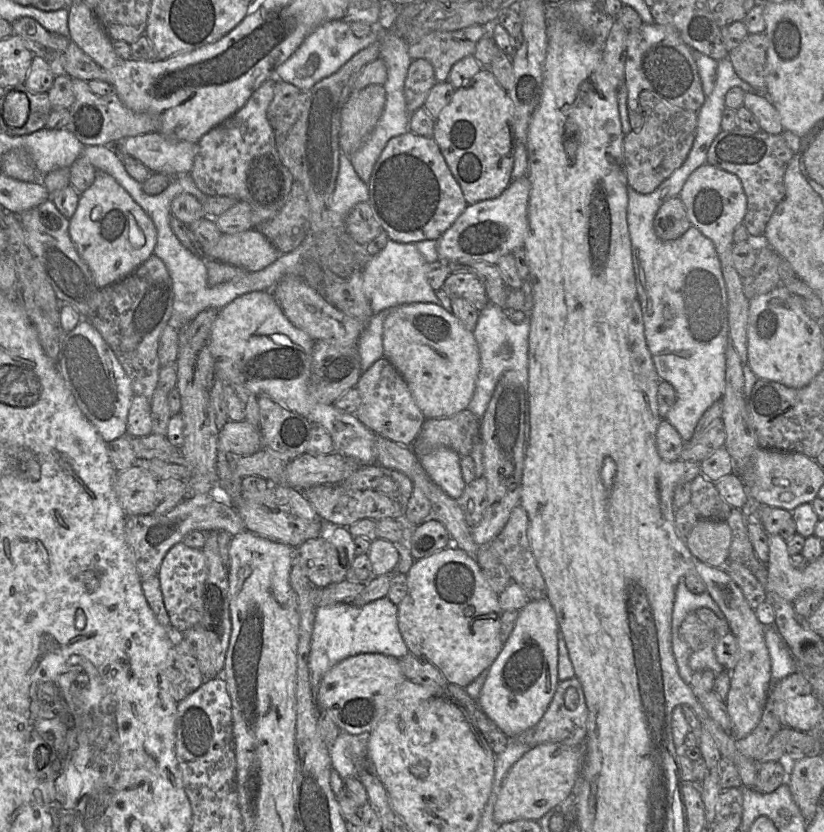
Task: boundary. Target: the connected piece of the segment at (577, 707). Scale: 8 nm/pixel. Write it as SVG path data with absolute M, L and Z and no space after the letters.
M573 678L559 681L553 698L540 721L525 730L511 741L519 742L530 747L543 743L561 743L569 746L583 746L587 734L588 708L580 681Z

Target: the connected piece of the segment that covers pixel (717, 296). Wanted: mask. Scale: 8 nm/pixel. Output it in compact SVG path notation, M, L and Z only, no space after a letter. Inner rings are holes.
M694 51L694 57L706 98L697 113L697 127L693 145L684 163L652 193L641 194L629 186L627 208L632 261L638 300L641 305L646 344L659 378L669 382L676 391L677 400L667 413L665 420L678 431L684 442L689 441L693 437L695 428L704 412L714 402L722 399L725 394L726 349L730 340L727 288L719 257L713 242L709 238L691 225L680 238L663 241L655 234L653 221L660 206L671 198L679 197L690 174L701 165L707 163L708 150L714 138L722 130L721 119L726 107L726 93L731 88L737 86L743 89L744 92L764 94L743 81L736 74L729 57L716 61L699 51Z

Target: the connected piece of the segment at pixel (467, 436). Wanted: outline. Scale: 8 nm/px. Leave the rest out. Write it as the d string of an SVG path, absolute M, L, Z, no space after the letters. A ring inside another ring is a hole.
M469 410L449 418L427 419L415 440L413 452L420 458L440 447L447 447L459 456L470 456L481 434L481 420Z

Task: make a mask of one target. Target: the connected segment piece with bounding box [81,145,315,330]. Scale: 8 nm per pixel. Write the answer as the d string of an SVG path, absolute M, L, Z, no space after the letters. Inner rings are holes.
M84 146L81 156L85 157L97 171L112 176L153 221L157 230L157 242L153 254L163 261L172 280L173 309L167 324L176 330L188 325L203 310L221 309L241 295L272 289L276 283L287 276L302 277L302 264L304 261L307 259L315 260L313 235L309 232L297 248L289 253L280 254L278 259L265 269L248 273L244 277L235 278L219 285L209 285L205 259L185 248L170 226L171 203L176 196L188 193L197 198L198 201L203 201L208 197L197 188L190 174L172 178L170 185L163 192L149 195L143 191L142 184L135 181L126 172L122 158L111 146Z

